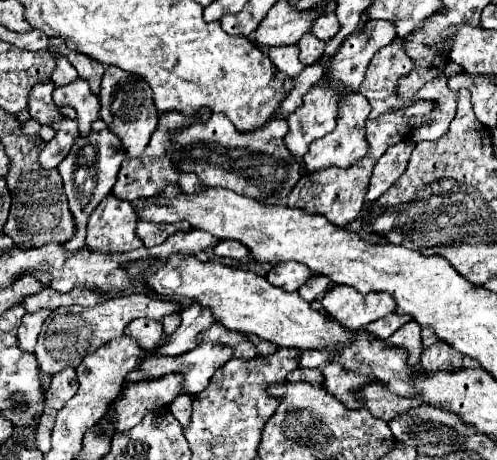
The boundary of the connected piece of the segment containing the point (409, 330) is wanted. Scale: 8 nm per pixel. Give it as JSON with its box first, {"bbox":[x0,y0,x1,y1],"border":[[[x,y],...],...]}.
{"bbox":[385,325,421,367],"border":[[[403,325],[385,343],[389,347],[405,349],[409,367],[419,365],[419,355],[421,355],[421,327],[419,325]]]}

